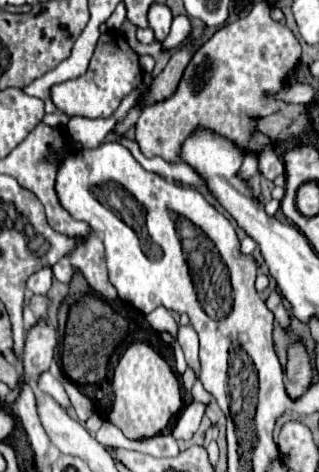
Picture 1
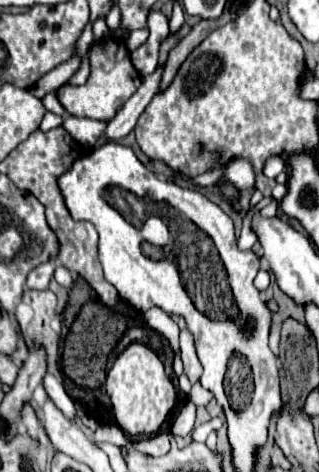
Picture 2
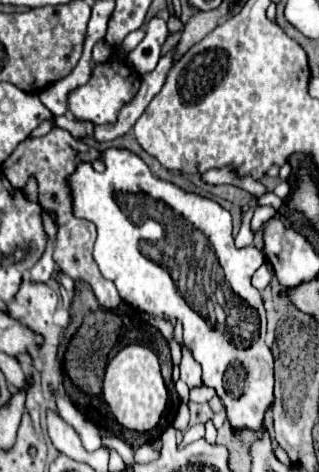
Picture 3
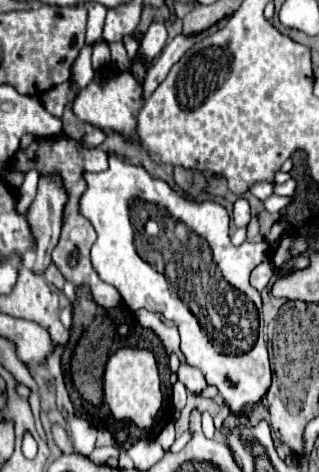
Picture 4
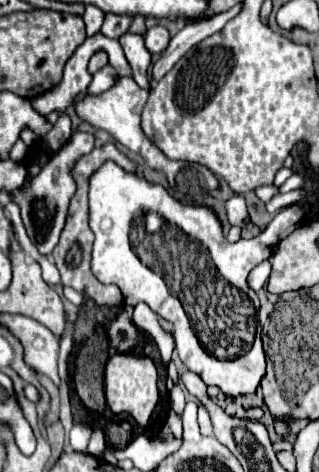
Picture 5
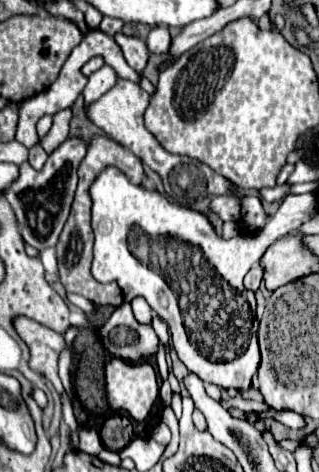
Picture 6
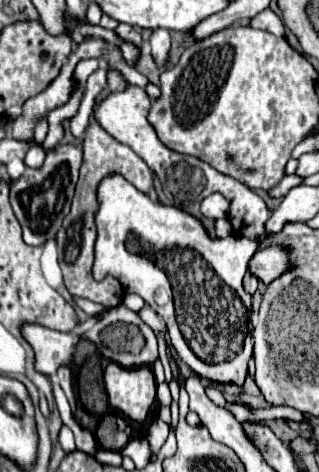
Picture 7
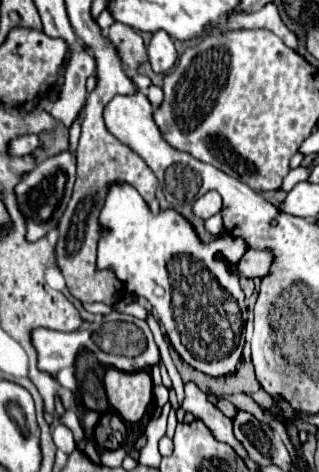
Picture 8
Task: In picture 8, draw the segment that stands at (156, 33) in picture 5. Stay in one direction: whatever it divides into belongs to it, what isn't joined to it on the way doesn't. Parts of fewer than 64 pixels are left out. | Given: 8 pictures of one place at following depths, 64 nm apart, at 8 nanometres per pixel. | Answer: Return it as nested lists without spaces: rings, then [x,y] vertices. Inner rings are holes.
[[[164,30],[156,32],[148,44],[148,60],[150,60],[152,70],[156,74],[166,74],[168,70],[174,68],[176,58],[178,54],[176,54],[172,38]]]

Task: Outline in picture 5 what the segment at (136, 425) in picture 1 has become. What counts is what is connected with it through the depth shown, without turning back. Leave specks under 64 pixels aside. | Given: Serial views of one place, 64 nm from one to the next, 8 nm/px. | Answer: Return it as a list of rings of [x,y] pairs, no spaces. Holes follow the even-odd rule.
[[[114,354],[106,364],[106,378],[104,378],[106,402],[114,414],[126,412],[130,414],[140,426],[146,426],[158,400],[158,372],[150,358],[134,356],[134,354]]]

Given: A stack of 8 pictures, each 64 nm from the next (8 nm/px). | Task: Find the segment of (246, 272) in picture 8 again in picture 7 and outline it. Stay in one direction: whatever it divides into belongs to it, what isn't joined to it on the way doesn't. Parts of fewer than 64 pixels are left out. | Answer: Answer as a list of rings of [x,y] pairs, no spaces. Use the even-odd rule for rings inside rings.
[[[280,246],[258,250],[256,256],[252,256],[252,260],[248,262],[248,272],[252,272],[264,284],[270,284],[284,270],[288,270],[288,256],[286,250]]]

